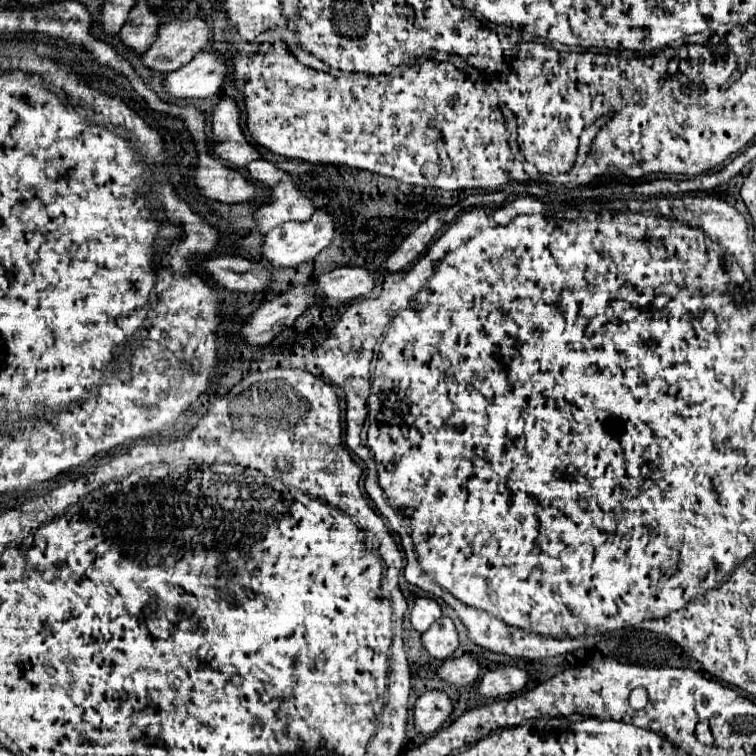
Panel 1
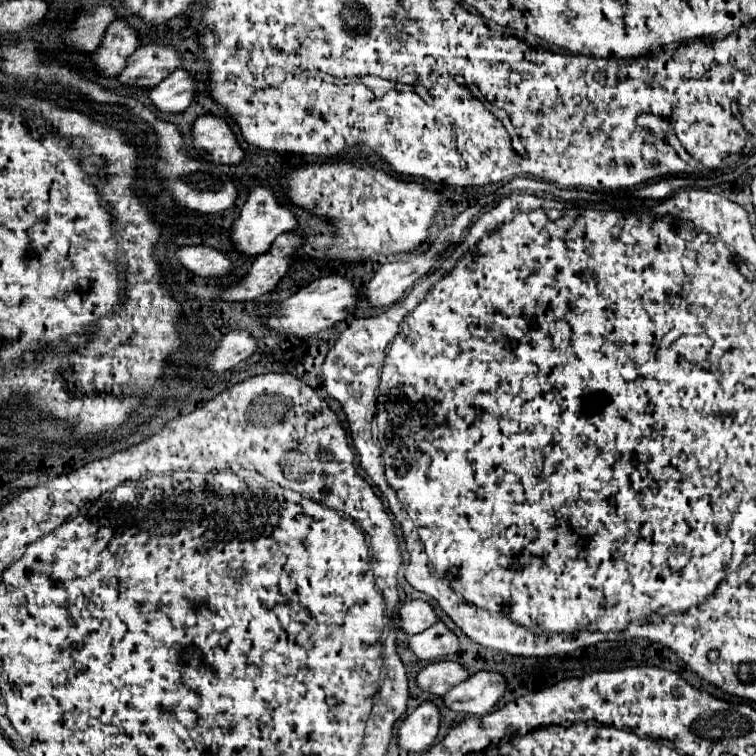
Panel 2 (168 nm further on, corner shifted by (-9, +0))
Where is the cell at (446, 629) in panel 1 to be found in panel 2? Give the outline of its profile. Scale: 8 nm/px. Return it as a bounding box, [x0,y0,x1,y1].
[409,622,459,660]

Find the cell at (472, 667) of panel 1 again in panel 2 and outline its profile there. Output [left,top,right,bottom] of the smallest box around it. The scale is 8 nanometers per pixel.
[417,660,471,696]

